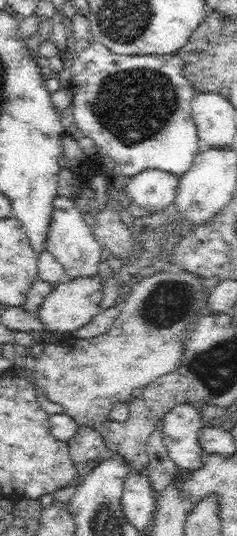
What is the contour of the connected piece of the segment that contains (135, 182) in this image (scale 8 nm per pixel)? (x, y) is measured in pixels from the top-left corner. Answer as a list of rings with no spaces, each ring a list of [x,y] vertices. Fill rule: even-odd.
[[[147,169],[130,177],[125,184],[131,203],[157,214],[174,202],[180,177],[159,169]]]

